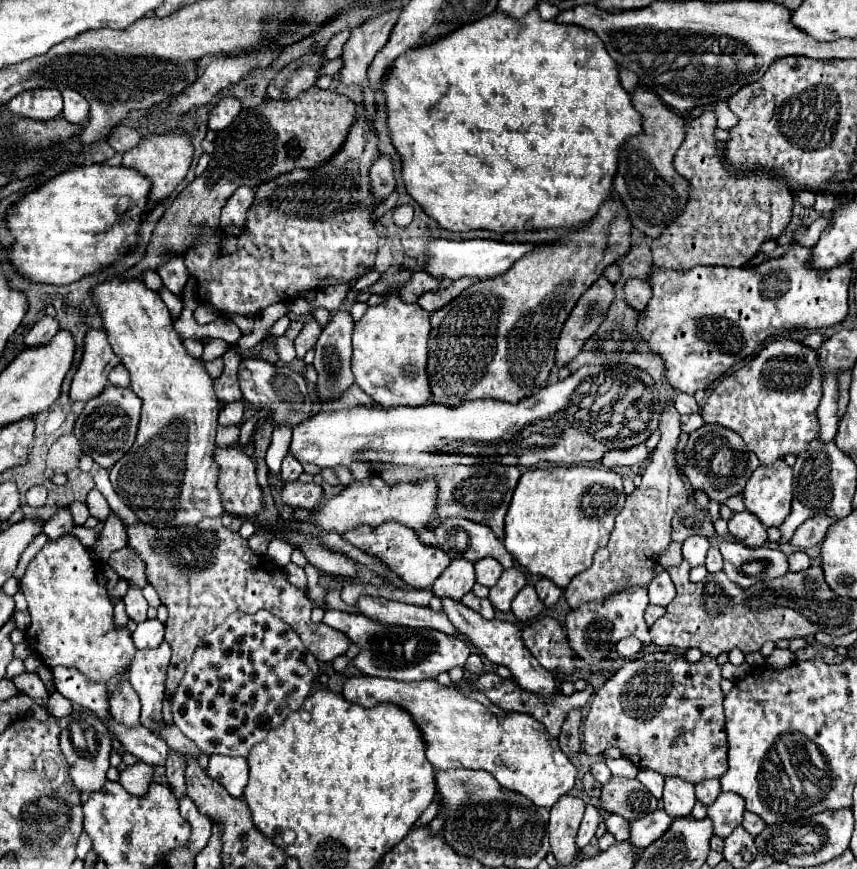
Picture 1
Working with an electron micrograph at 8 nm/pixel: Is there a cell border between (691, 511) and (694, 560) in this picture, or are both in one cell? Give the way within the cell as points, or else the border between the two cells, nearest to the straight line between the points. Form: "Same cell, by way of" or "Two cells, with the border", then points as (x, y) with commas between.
Two cells, with the border (683, 544), (683, 541), (685, 541), (685, 539), (688, 539), (693, 535), (702, 535), (703, 537), (706, 537), (707, 539), (713, 541)

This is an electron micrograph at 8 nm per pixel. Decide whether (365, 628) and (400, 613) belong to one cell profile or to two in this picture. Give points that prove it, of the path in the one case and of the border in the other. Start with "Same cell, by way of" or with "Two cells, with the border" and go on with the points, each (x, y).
Two cells, with the border (358, 612), (369, 616), (369, 619), (374, 619), (384, 624), (425, 628), (440, 631), (442, 634), (451, 637), (460, 636)

